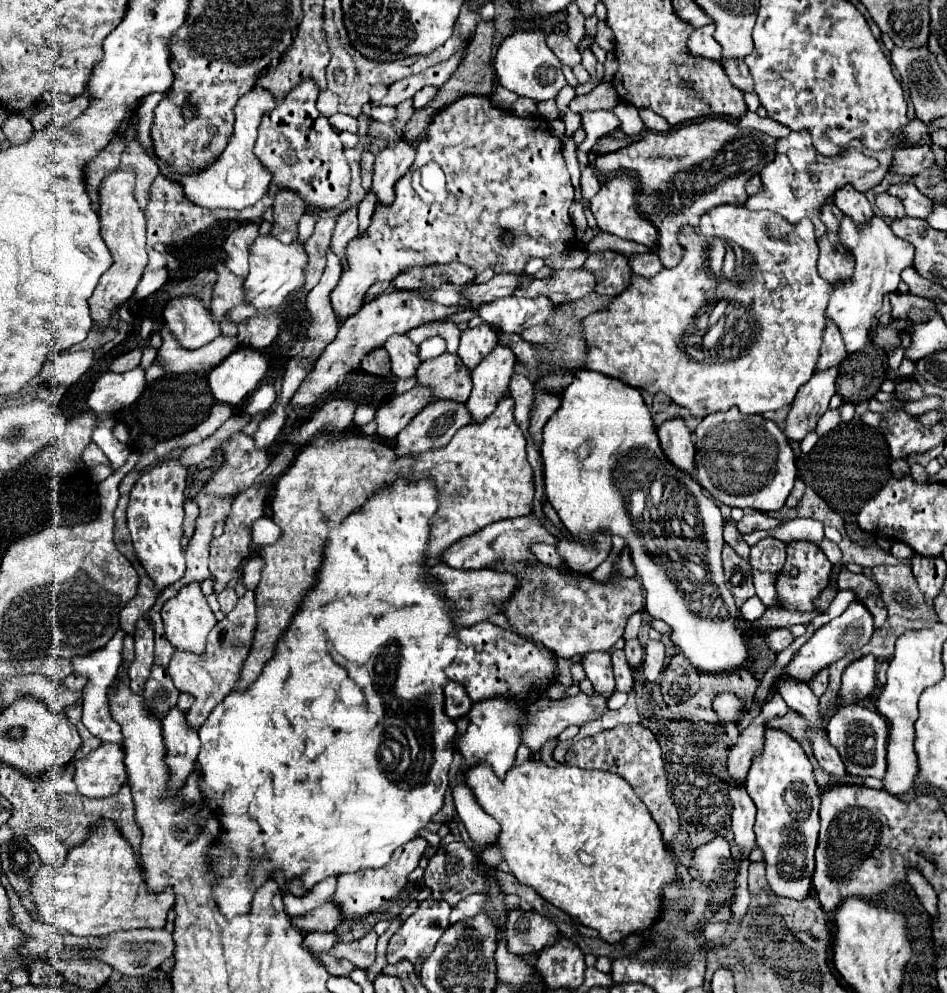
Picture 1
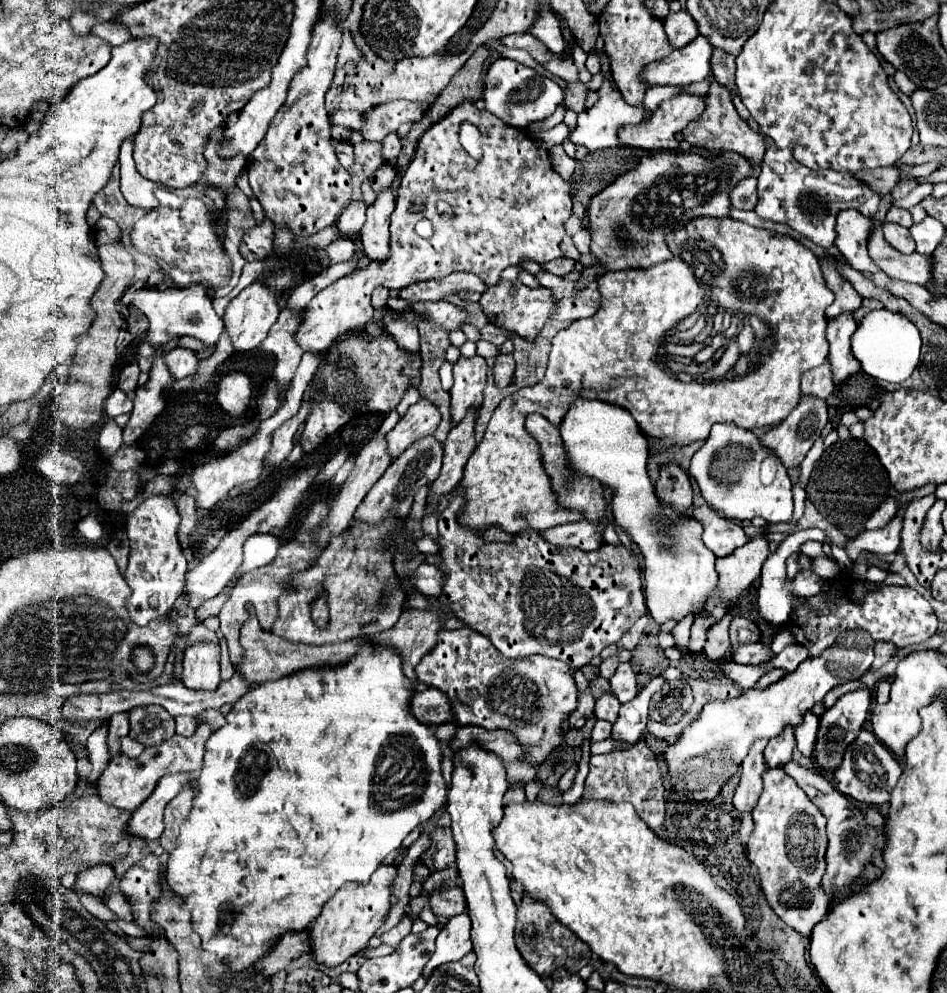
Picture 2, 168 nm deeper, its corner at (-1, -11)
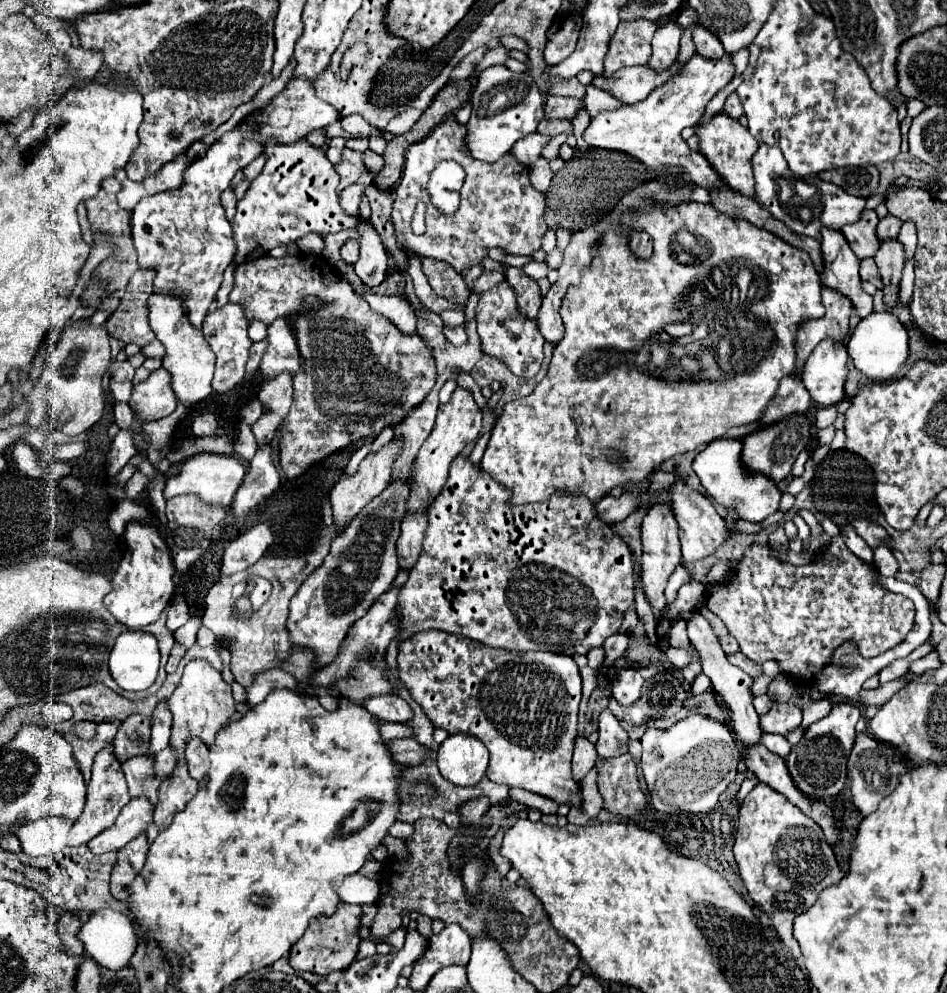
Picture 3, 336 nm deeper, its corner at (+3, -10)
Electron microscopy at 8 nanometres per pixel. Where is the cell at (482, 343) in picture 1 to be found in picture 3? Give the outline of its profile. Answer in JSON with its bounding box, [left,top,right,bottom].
[405,388,481,514]

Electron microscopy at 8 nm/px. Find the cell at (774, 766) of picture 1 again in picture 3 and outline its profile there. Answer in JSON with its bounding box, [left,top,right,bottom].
[733,782,843,960]

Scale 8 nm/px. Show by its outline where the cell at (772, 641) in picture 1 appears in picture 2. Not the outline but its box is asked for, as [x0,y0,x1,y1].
[733,643,775,665]

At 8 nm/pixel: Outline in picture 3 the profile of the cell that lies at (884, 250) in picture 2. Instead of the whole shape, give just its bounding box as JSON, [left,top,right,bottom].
[841,210,879,258]

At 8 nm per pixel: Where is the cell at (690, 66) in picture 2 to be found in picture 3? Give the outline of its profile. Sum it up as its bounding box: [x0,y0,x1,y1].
[593,62,683,104]

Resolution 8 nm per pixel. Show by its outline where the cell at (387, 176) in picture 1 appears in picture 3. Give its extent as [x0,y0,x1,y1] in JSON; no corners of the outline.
[353,220,389,288]

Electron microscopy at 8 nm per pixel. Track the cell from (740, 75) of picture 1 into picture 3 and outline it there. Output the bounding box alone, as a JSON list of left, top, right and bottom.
[693,24,725,60]

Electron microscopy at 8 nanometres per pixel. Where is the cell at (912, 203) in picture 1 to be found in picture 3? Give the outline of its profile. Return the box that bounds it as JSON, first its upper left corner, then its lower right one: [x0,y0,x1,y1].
[877,216,901,242]

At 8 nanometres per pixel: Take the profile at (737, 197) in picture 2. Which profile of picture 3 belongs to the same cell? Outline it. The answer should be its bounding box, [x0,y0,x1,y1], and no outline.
[583,52,735,190]

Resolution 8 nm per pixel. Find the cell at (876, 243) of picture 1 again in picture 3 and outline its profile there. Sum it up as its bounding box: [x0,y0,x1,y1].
[803,342,847,406]

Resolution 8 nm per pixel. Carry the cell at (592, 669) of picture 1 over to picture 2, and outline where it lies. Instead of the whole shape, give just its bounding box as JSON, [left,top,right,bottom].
[595,691,621,723]

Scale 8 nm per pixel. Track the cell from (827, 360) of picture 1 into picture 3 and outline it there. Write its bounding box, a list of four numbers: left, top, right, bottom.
[759,376,811,426]

